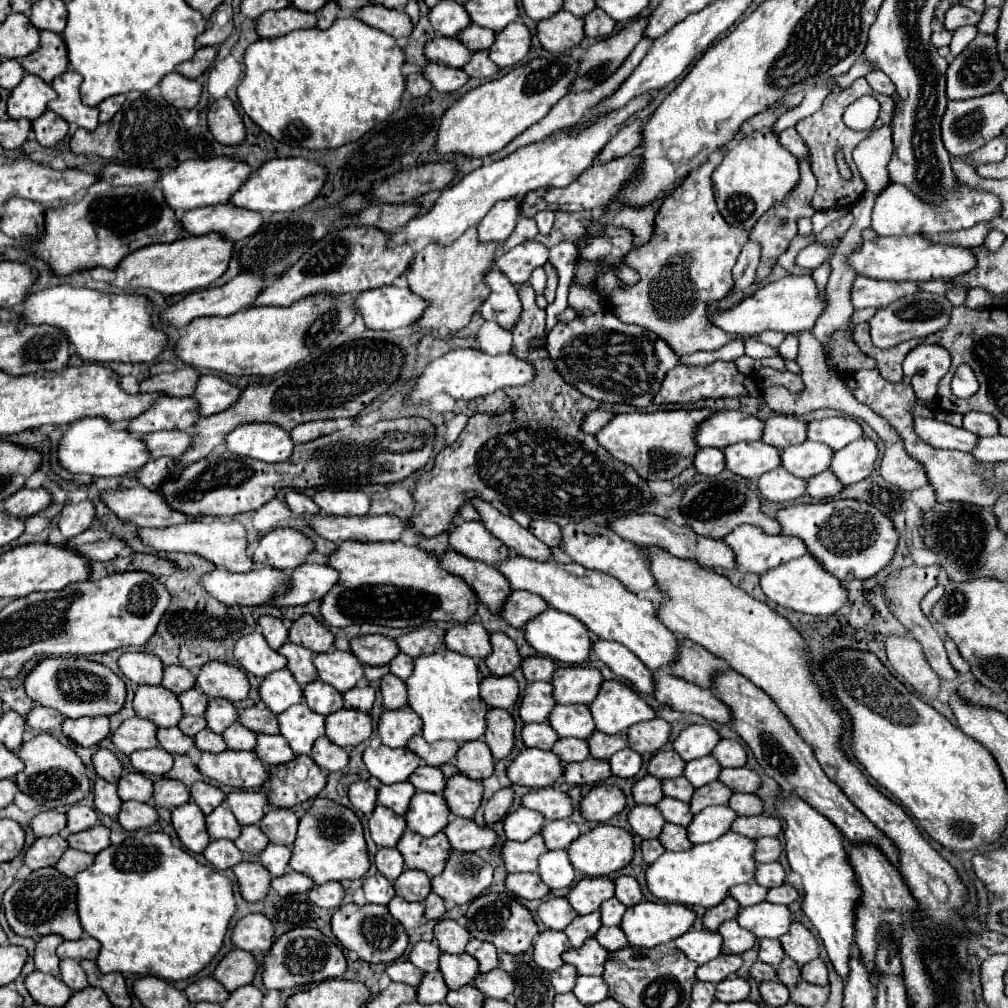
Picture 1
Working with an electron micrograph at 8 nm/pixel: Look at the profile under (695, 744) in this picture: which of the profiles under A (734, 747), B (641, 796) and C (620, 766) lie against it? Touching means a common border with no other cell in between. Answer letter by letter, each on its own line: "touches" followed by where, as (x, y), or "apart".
A: touches (716, 745)
B: apart
C: apart

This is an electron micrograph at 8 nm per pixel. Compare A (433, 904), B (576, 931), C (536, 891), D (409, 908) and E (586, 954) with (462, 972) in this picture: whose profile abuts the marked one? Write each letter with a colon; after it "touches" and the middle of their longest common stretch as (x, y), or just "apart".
A: apart
B: apart
C: apart
D: apart
E: apart

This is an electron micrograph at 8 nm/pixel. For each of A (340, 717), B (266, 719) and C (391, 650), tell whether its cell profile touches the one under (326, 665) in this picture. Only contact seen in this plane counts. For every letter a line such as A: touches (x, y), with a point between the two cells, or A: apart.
A: apart
B: apart
C: touches (356, 656)

